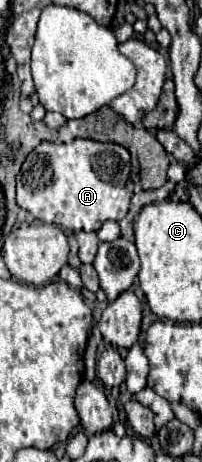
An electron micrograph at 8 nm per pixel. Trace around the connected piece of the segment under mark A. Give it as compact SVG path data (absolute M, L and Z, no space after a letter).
M76 138L68 144L42 142L24 160L20 174L16 176L16 202L20 208L32 212L38 220L56 224L70 232L98 232L106 220L122 220L130 207L134 182L130 178L130 152L120 144L96 142Z

